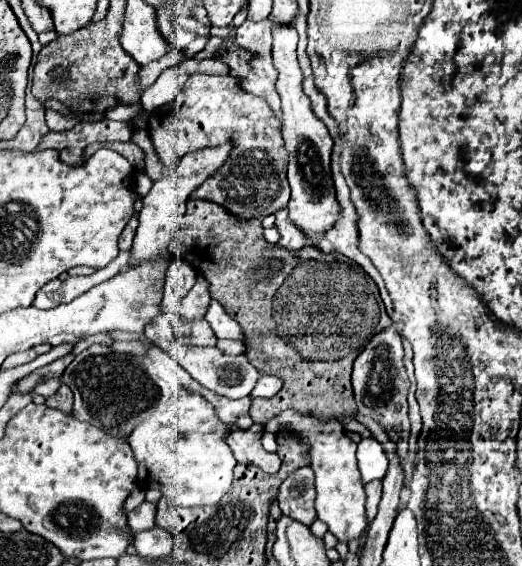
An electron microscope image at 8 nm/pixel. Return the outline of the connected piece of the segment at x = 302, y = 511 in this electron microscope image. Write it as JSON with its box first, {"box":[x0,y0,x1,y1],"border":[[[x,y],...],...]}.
{"box":[279,467,315,525],"border":[[[301,467],[291,473],[279,487],[279,507],[291,519],[311,525],[315,521],[315,475],[311,467]]]}

